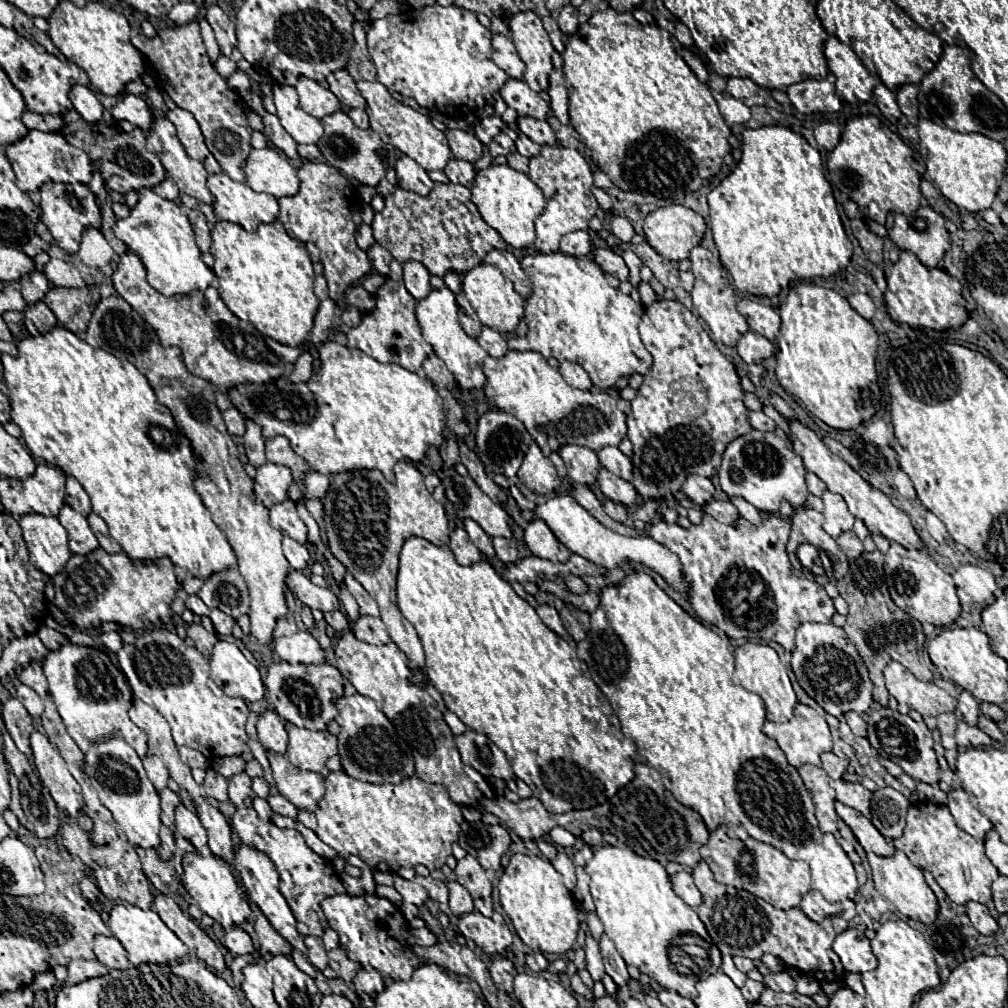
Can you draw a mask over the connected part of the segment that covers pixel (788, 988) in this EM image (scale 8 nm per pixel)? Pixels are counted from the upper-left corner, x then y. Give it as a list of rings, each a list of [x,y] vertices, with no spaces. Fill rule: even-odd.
[[[784,970],[780,974],[766,974],[764,976],[764,986],[774,990],[774,992],[794,992],[796,990],[796,984],[794,984],[794,978]]]

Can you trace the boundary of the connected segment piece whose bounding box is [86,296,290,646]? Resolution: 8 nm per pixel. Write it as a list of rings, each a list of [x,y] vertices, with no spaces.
[[[120,296],[102,298],[98,302],[86,330],[86,342],[134,364],[148,378],[158,402],[170,408],[176,424],[194,444],[194,452],[202,458],[200,478],[194,488],[202,496],[204,506],[212,512],[214,524],[226,534],[226,540],[238,558],[238,570],[250,590],[248,616],[252,622],[252,636],[256,636],[260,646],[268,646],[276,622],[288,614],[286,576],[290,564],[282,554],[280,530],[268,524],[268,510],[254,500],[252,478],[244,472],[242,462],[238,460],[238,448],[216,406],[214,386],[208,380],[190,374],[182,362],[182,352],[178,348],[162,346],[154,328]]]

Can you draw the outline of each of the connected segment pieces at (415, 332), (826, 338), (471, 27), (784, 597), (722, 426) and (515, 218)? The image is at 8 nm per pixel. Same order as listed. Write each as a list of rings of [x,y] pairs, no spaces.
[[[386,278],[386,282],[379,288],[374,298],[376,298],[376,308],[364,314],[360,326],[350,328],[346,332],[348,346],[360,348],[378,362],[394,362],[410,372],[418,372],[424,360],[434,354],[434,350],[424,340],[422,328],[416,320],[416,300],[410,296],[403,282],[394,282],[390,278]]]
[[[798,284],[796,288],[792,288],[786,300],[780,304],[780,318],[775,372],[782,388],[802,402],[807,411],[820,418],[824,424],[838,430],[858,428],[862,424],[862,416],[858,412],[854,394],[860,394],[862,388],[870,388],[870,384],[876,382],[874,360],[878,348],[878,334],[874,326],[856,310],[852,310],[844,296],[814,284]]]
[[[432,4],[376,20],[366,40],[376,64],[376,80],[388,90],[414,98],[426,110],[466,116],[492,104],[494,92],[508,80],[508,74],[492,62],[492,32],[478,22],[474,12],[456,6]]]
[[[762,512],[762,524],[754,526],[746,518],[740,516],[736,524],[720,524],[712,516],[702,518],[700,526],[680,528],[678,524],[666,524],[658,522],[652,524],[648,530],[648,536],[656,542],[664,544],[668,550],[672,550],[684,568],[686,580],[690,582],[692,590],[688,594],[688,602],[698,614],[700,620],[710,622],[718,626],[722,632],[726,632],[728,638],[734,640],[764,640],[764,642],[778,642],[786,652],[794,648],[794,632],[798,624],[802,622],[830,622],[834,616],[832,598],[826,594],[826,590],[816,584],[814,580],[808,580],[802,574],[792,572],[792,564],[786,554],[786,542],[790,534],[790,520],[782,518],[780,514],[768,514]]]
[[[658,300],[652,302],[640,322],[640,338],[646,350],[652,354],[654,364],[644,376],[644,384],[638,396],[632,400],[632,416],[628,418],[628,438],[634,446],[634,480],[632,486],[642,498],[668,498],[676,496],[688,474],[700,468],[698,458],[706,458],[706,476],[718,474],[722,452],[734,438],[748,434],[752,428],[746,420],[748,408],[742,402],[744,390],[740,388],[740,378],[730,360],[722,356],[712,338],[700,326],[698,318],[678,300]]]
[[[492,164],[484,170],[478,170],[472,186],[472,202],[478,206],[484,222],[492,226],[512,248],[522,250],[536,240],[534,220],[542,212],[546,202],[540,188],[526,174],[510,168],[508,164]]]

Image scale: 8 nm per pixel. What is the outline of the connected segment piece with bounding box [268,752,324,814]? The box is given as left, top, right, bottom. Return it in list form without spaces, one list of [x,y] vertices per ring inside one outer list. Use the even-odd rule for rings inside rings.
[[[268,752],[268,760],[274,772],[278,792],[290,800],[298,810],[306,810],[314,814],[318,810],[318,802],[324,798],[324,780],[316,772],[302,772],[294,764],[290,764],[284,756]]]

